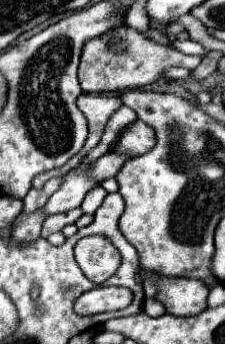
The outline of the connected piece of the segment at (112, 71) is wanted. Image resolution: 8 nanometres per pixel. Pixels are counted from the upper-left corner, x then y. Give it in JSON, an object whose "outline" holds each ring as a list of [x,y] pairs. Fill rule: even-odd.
{"outline":[[[121,25],[117,27],[117,35],[121,33],[121,39],[125,39],[125,47],[121,51],[109,51],[103,55],[103,49],[113,47],[113,35],[99,35],[97,39],[87,39],[85,47],[81,51],[81,63],[79,63],[79,83],[85,93],[123,93],[127,89],[139,89],[143,85],[155,83],[161,79],[161,73],[169,67],[185,67],[193,71],[199,63],[199,55],[185,55],[179,53],[173,47],[159,45],[139,31]]]}

